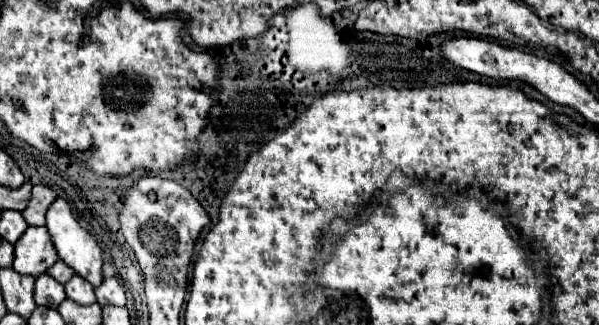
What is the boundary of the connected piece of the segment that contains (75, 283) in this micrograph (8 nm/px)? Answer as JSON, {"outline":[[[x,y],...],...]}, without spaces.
{"outline":[[[73,276],[65,284],[65,292],[67,292],[67,298],[71,298],[77,304],[93,304],[93,302],[97,302],[95,288],[87,280],[83,280],[81,276]]]}

